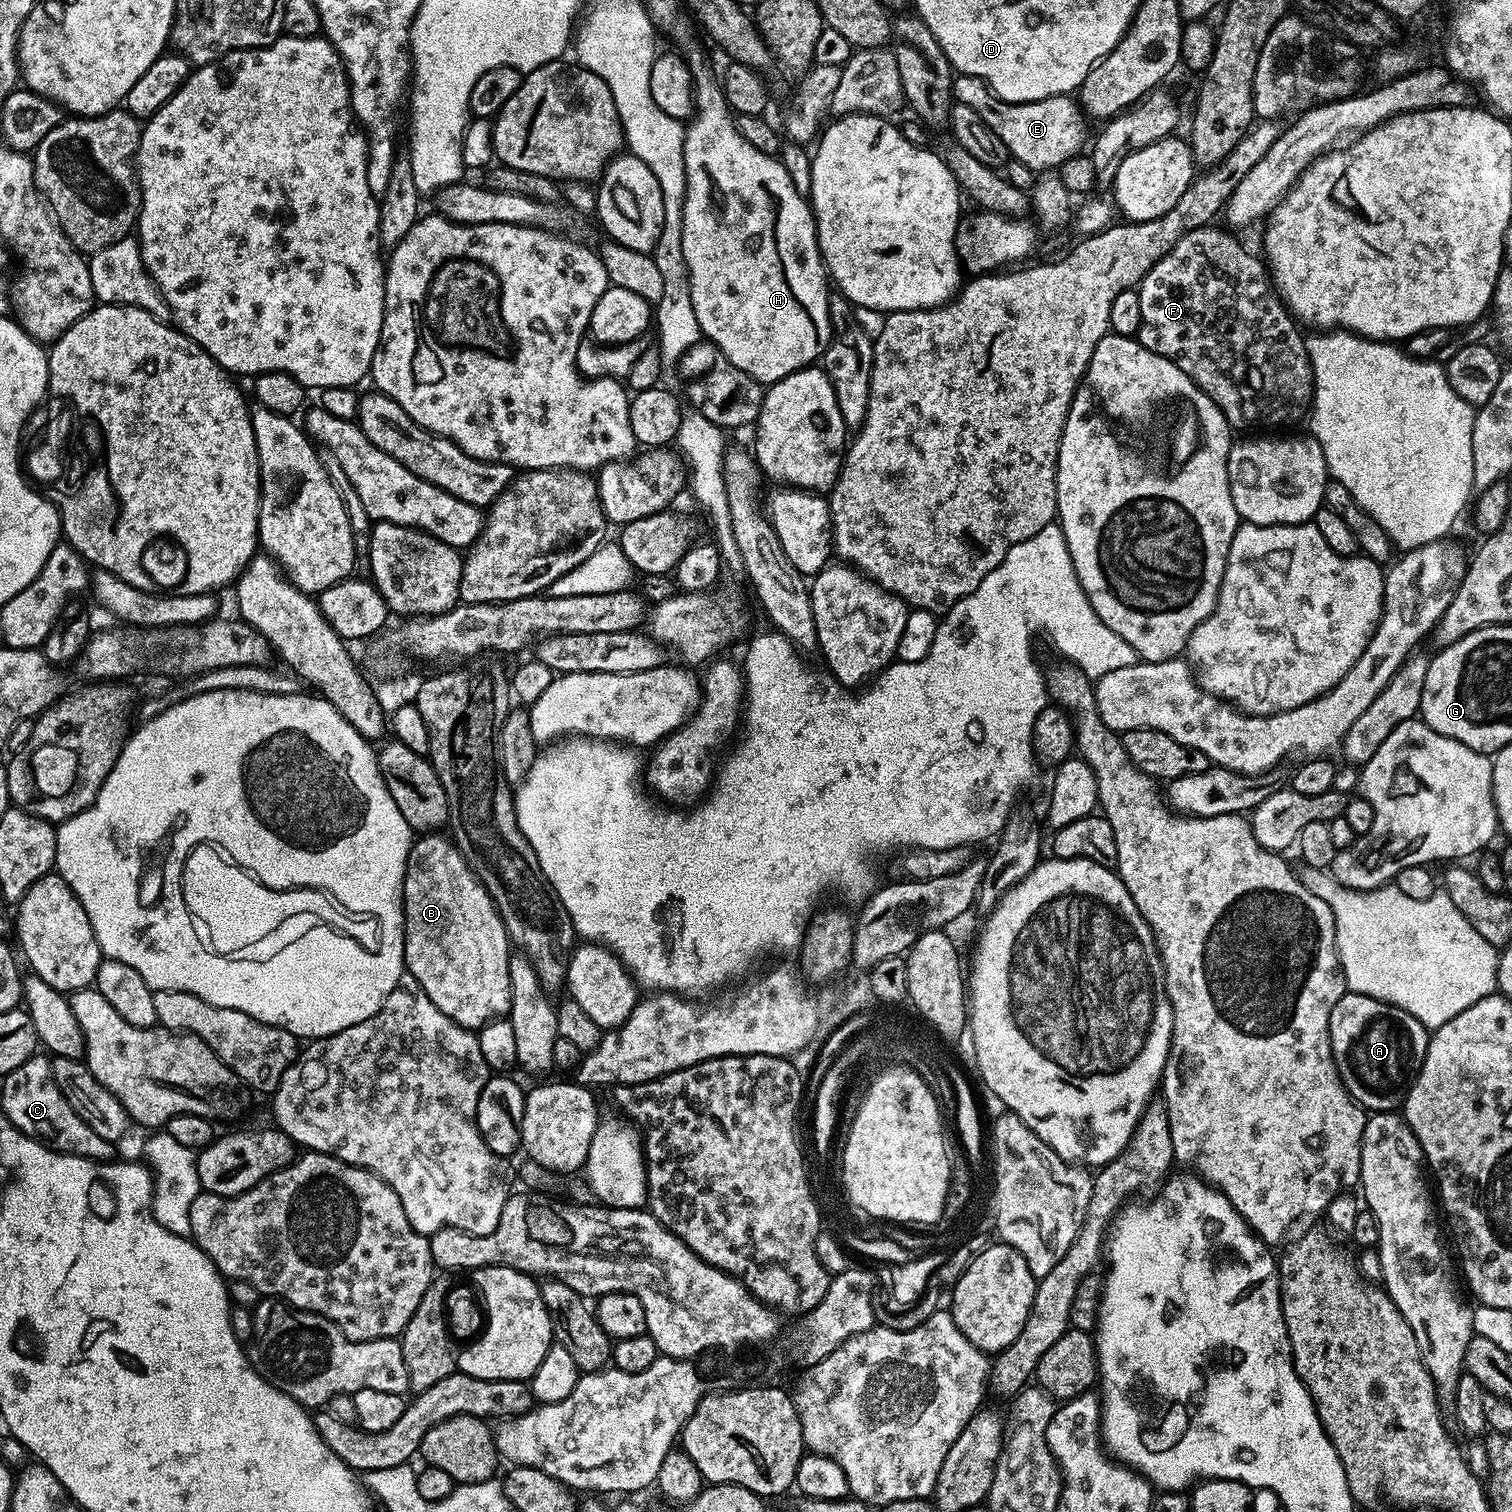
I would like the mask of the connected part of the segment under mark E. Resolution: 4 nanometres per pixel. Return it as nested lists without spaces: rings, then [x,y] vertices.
[[[957,75],[952,81],[952,95],[955,103],[970,106],[1002,142],[1006,142],[1009,157],[1026,166],[1030,166],[1038,174],[1056,170],[1060,164],[1071,156],[1077,155],[1080,148],[1089,139],[1088,128],[1084,125],[1085,113],[1079,103],[1071,95],[1051,96],[1038,102],[1025,104],[1008,104],[994,95],[986,81],[977,76]]]

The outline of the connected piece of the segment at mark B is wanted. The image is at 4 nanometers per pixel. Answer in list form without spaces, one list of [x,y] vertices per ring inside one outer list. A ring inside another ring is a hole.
[[[424,834],[419,837],[416,845],[412,844],[408,849],[408,865],[404,875],[404,967],[407,975],[413,976],[426,990],[430,1002],[446,1014],[454,1022],[458,1022],[464,1028],[479,1030],[491,1020],[499,1020],[507,1017],[510,1010],[510,970],[508,958],[510,955],[510,941],[508,931],[502,922],[502,918],[496,913],[496,904],[490,898],[490,894],[481,886],[479,878],[470,870],[470,866],[464,860],[464,855],[456,849],[455,843],[444,834]]]

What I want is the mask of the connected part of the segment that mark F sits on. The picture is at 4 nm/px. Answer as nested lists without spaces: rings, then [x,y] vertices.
[[[1209,226],[1190,230],[1190,234],[1183,236],[1178,242],[1178,246],[1174,246],[1174,250],[1170,250],[1170,254],[1166,254],[1166,258],[1162,258],[1141,278],[1138,285],[1140,301],[1142,302],[1142,322],[1138,333],[1140,344],[1146,346],[1146,350],[1166,358],[1174,366],[1178,366],[1178,370],[1182,370],[1182,374],[1189,376],[1211,398],[1214,406],[1218,406],[1218,410],[1222,410],[1226,422],[1233,429],[1252,428],[1255,424],[1292,424],[1295,420],[1302,419],[1303,416],[1305,419],[1312,407],[1314,391],[1312,364],[1308,361],[1309,345],[1306,340],[1300,337],[1299,330],[1301,331],[1301,329],[1292,313],[1284,307],[1283,300],[1276,295],[1276,289],[1272,287],[1272,281],[1266,271],[1265,261],[1257,253],[1256,257],[1254,253],[1247,252],[1231,236],[1231,234],[1233,235],[1231,231],[1228,231],[1229,233],[1223,232],[1222,229],[1216,227]]]

